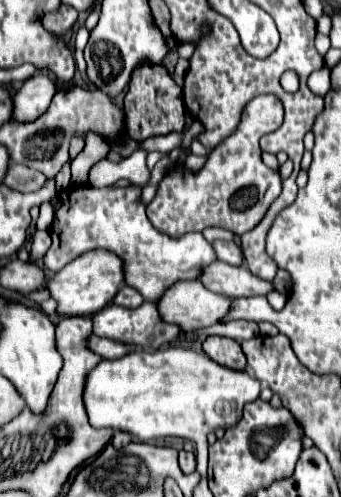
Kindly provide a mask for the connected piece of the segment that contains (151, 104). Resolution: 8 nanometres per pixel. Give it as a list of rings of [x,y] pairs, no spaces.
[[[138,66],[132,74],[130,88],[124,98],[124,130],[130,138],[142,142],[152,136],[164,136],[170,132],[182,132],[186,126],[184,102],[180,102],[182,88],[172,82],[172,76],[164,66]]]

